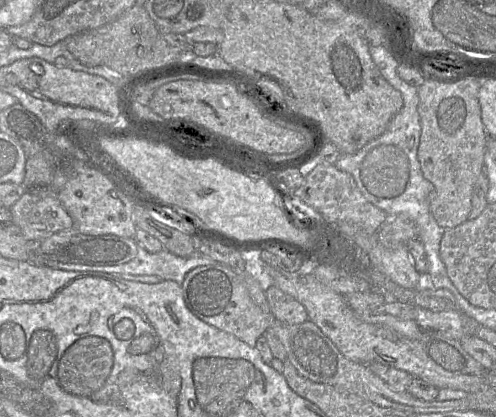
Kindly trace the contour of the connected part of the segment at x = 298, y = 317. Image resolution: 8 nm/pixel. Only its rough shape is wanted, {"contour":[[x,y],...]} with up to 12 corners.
{"contour":[[275,285],[265,291],[277,322],[308,320],[305,307]]}

